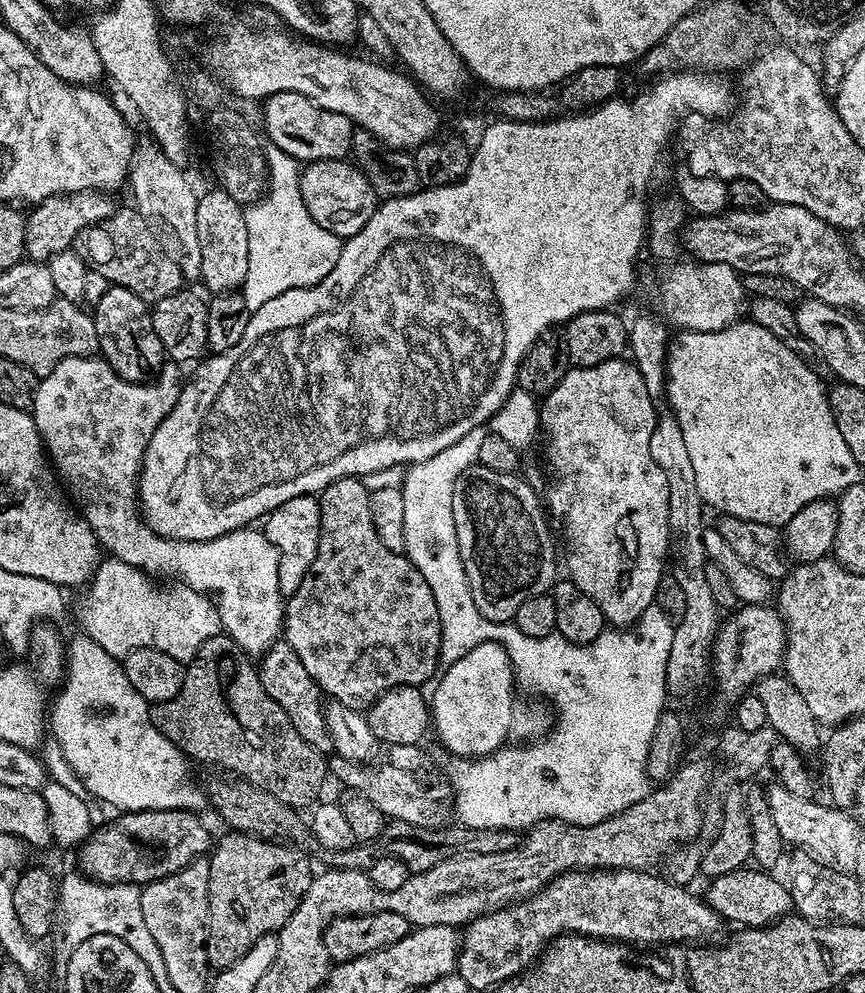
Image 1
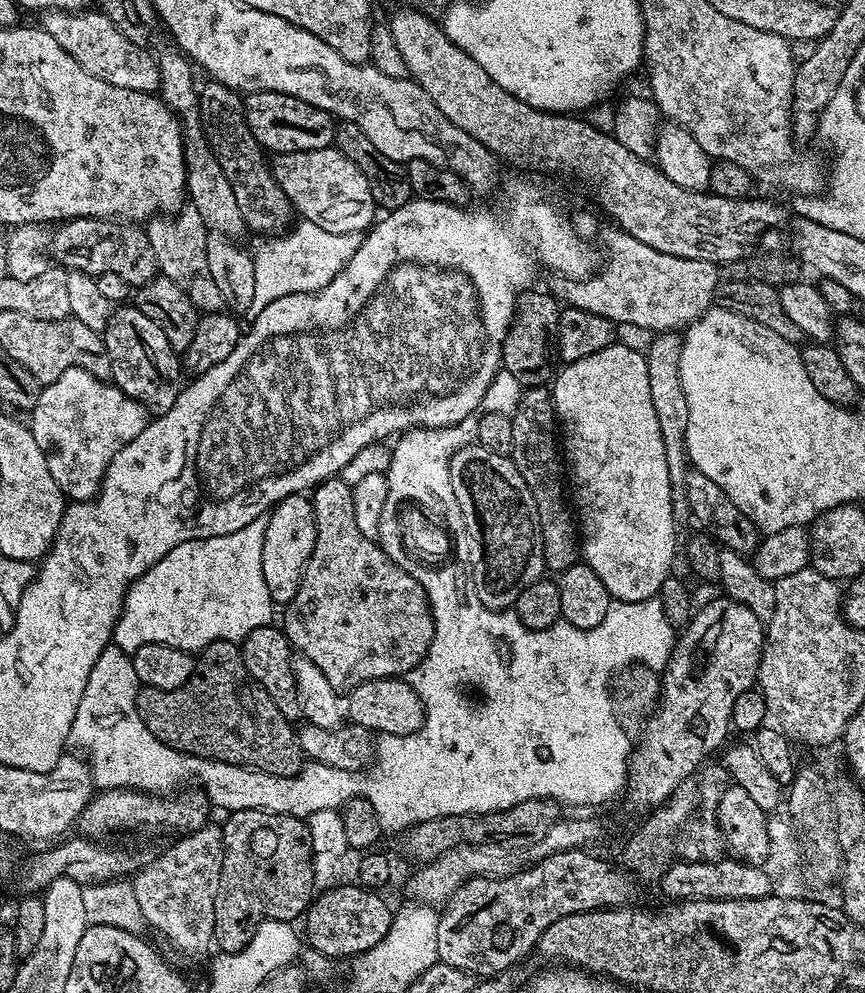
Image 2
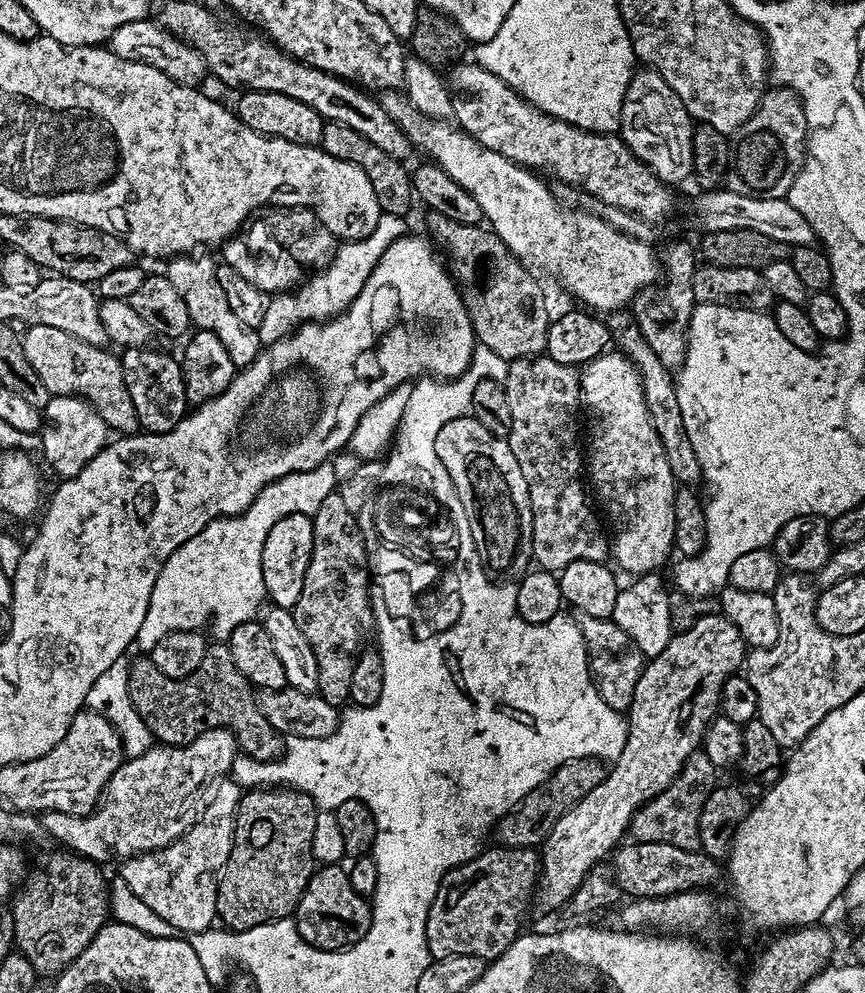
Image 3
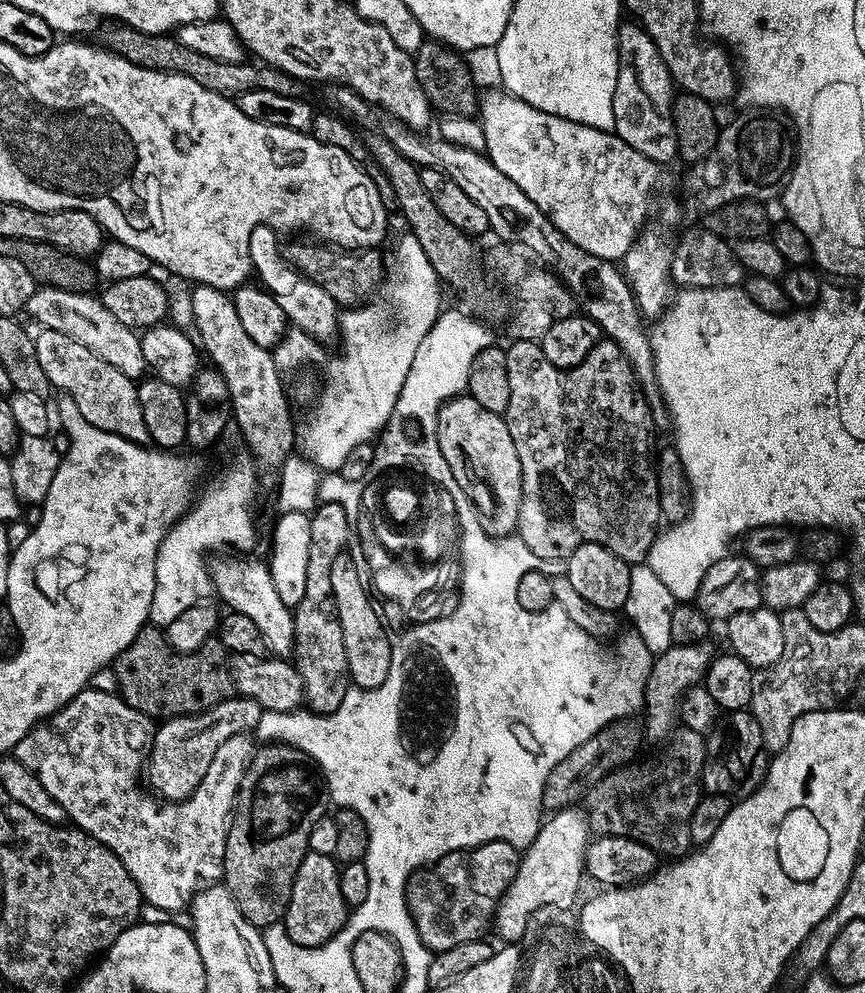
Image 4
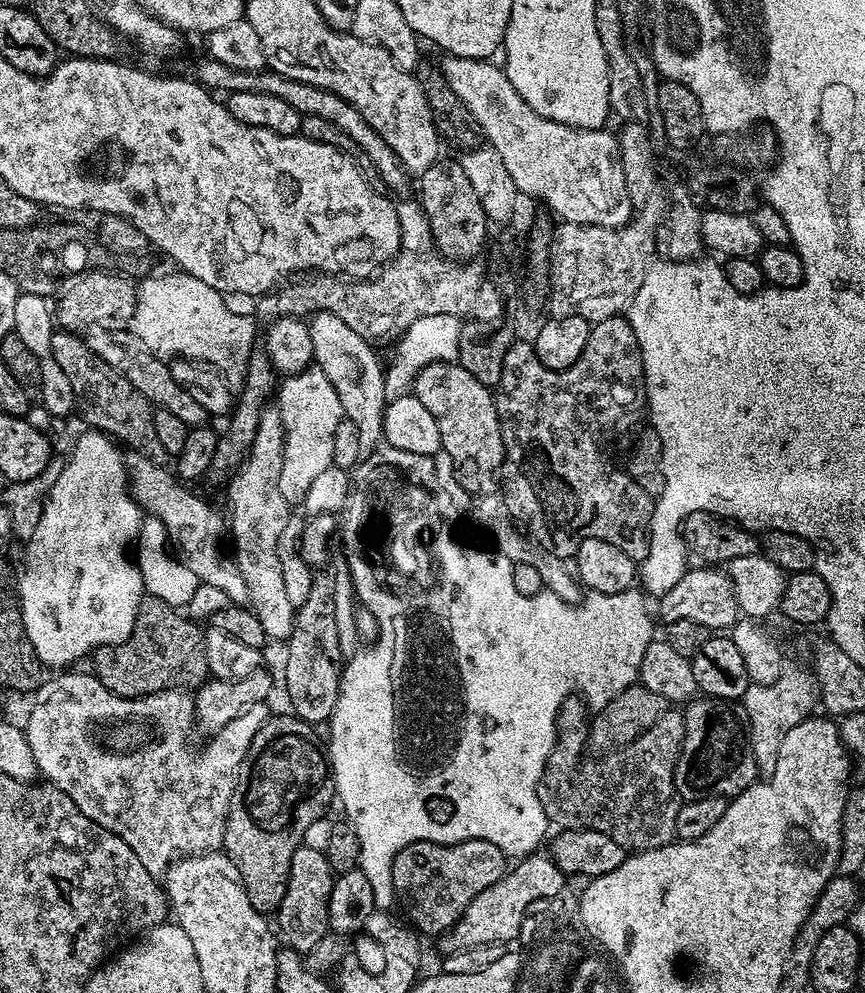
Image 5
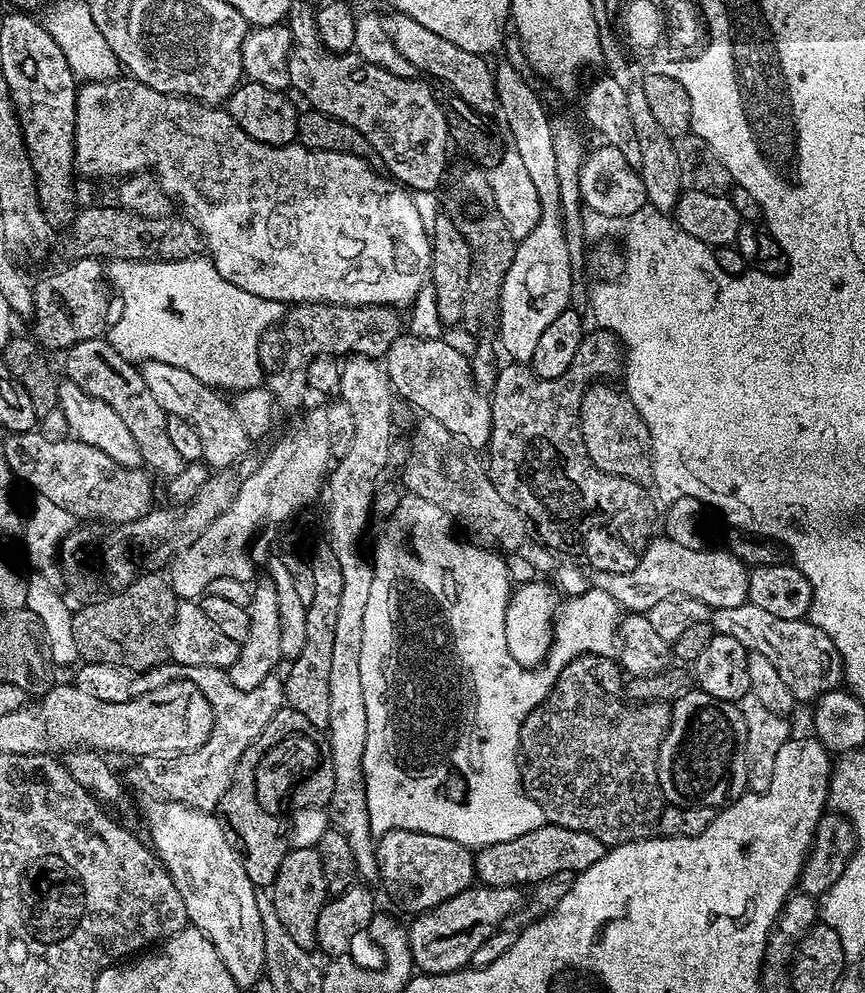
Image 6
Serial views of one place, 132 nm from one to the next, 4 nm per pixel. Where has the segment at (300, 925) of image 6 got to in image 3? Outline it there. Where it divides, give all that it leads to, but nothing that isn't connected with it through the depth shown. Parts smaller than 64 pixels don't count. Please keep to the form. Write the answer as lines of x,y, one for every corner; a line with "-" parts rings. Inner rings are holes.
340,864
317,867
294,913
296,929
307,944
321,952
338,952
354,946
372,925
371,903
350,886
347,871

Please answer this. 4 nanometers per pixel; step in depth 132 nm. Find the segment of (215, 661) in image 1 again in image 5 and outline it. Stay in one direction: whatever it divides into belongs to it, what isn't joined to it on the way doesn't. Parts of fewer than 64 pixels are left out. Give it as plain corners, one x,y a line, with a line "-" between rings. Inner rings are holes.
148,598
136,610
136,621
130,638
120,644
107,644
94,653
96,679
114,694
136,700
168,688
192,690
209,679
206,662
205,629
187,615
179,616
173,605

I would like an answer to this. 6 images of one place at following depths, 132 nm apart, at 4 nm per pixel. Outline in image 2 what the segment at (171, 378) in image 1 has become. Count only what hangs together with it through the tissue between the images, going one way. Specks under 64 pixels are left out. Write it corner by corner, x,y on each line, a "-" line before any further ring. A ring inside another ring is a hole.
81,368
66,370
54,382
43,385
30,416
34,442
38,442
42,454
46,454
46,467
72,502
96,499
106,470
118,450
134,442
150,419
150,413
121,388

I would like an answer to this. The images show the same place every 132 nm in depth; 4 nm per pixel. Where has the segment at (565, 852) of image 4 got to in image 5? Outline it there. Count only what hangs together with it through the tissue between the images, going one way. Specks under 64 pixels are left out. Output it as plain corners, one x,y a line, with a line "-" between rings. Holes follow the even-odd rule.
533,854
513,863
494,886
486,886
482,894
466,906
454,927
439,937
441,953
457,952
470,946
480,946
482,942
515,941
520,935
520,927
530,909
554,896
561,895
565,889
565,875
553,862
551,855

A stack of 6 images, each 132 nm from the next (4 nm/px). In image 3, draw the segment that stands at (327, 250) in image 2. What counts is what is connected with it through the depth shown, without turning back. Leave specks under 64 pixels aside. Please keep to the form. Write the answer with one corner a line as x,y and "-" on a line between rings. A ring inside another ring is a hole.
381,214
370,235
341,243
336,249
336,257
326,267
313,271
309,275
312,277
309,280
307,277
295,290
273,295
265,303
264,317
258,329
261,345
274,343
305,322
319,322
345,312
362,290
366,278
370,278
374,266
378,266
384,251
405,235
404,223
405,217

